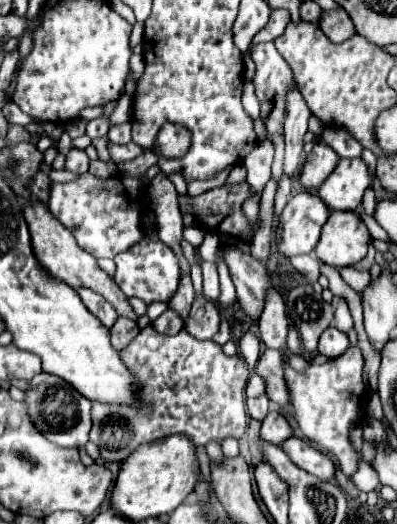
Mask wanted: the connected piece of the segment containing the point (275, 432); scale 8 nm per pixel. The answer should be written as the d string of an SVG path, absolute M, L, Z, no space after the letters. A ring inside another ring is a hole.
M271 409L267 413L267 417L263 419L263 423L261 423L261 437L271 441L271 443L279 443L281 445L291 435L293 435L293 429L289 425L289 419L281 411Z

